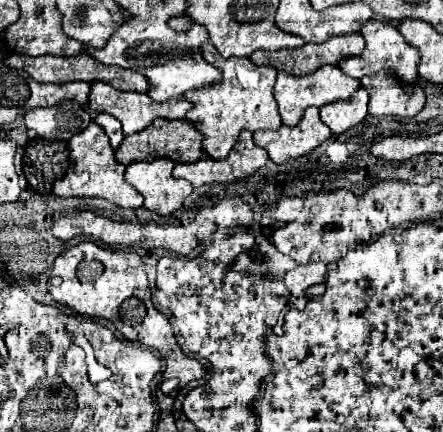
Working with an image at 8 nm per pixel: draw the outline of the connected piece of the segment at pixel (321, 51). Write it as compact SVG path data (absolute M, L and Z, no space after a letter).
M361 34L355 36L335 36L323 44L305 44L295 50L279 52L253 52L249 58L253 64L273 66L281 72L293 76L307 76L325 64L337 66L347 56L361 56L365 40Z

